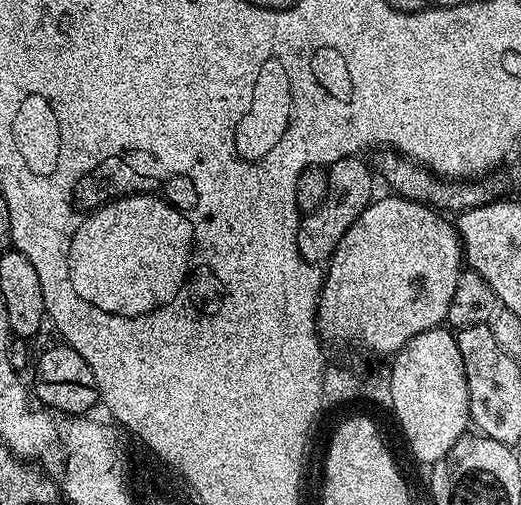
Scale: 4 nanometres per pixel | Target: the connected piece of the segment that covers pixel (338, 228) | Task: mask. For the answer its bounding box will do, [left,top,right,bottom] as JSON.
[297,156,374,266]

